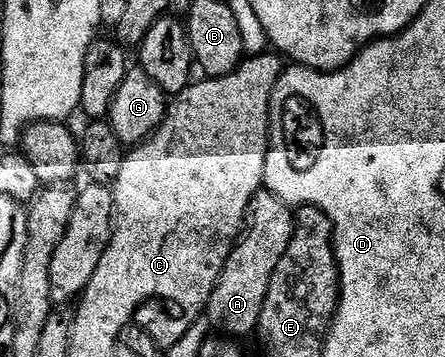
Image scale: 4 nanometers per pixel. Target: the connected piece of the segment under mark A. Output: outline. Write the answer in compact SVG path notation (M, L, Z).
M260 192L250 201L248 225L228 256L204 311L215 331L223 330L223 335L234 340L241 340L245 334L253 335L257 331L260 312L268 296L268 284L272 284L272 272L276 272L276 264L284 260L284 252L288 252L293 235L292 210L281 198L270 192Z

